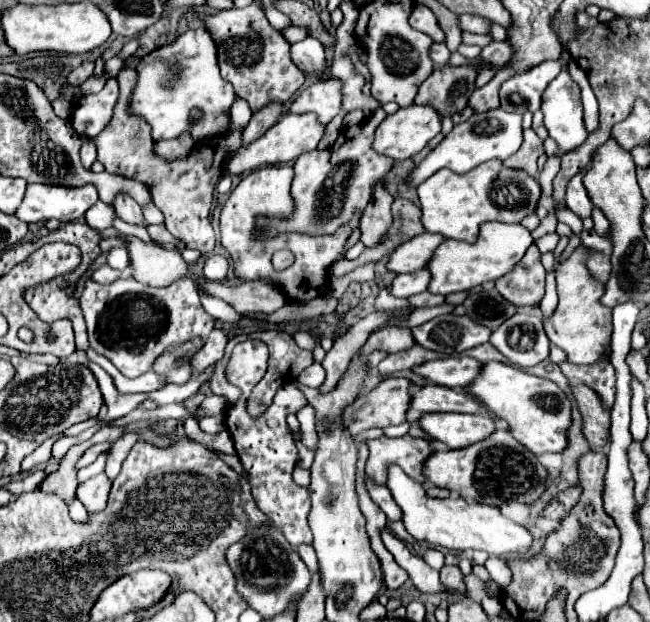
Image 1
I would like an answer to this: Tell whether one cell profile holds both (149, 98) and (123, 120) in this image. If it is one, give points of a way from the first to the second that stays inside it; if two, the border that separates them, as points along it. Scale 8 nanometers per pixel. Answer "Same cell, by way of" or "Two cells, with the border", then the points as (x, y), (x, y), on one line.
Two cells, with the border (136, 69), (138, 79), (133, 91), (130, 112), (143, 116), (151, 124), (151, 135), (156, 142)

